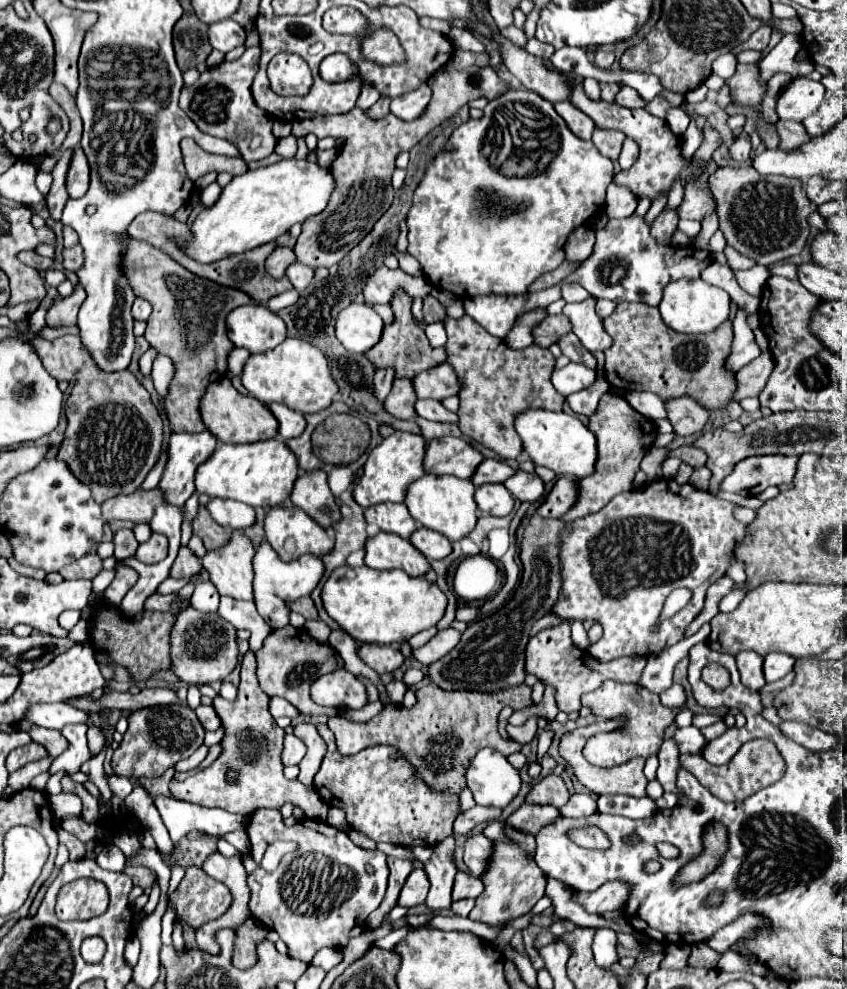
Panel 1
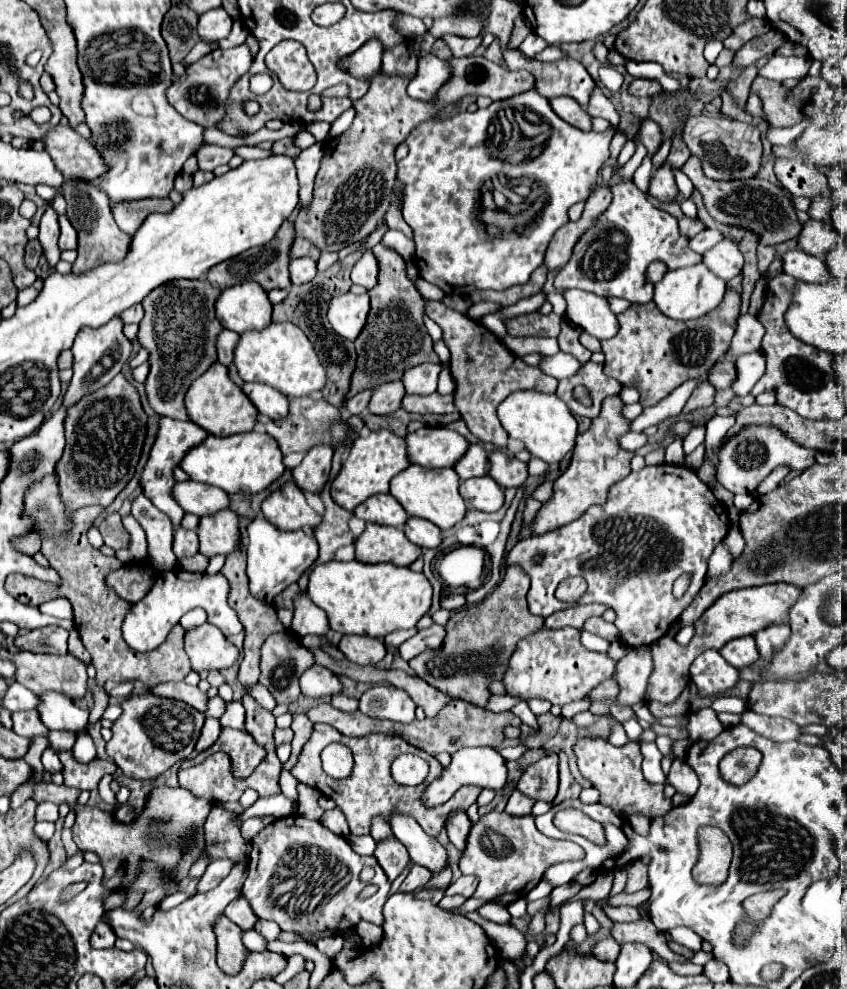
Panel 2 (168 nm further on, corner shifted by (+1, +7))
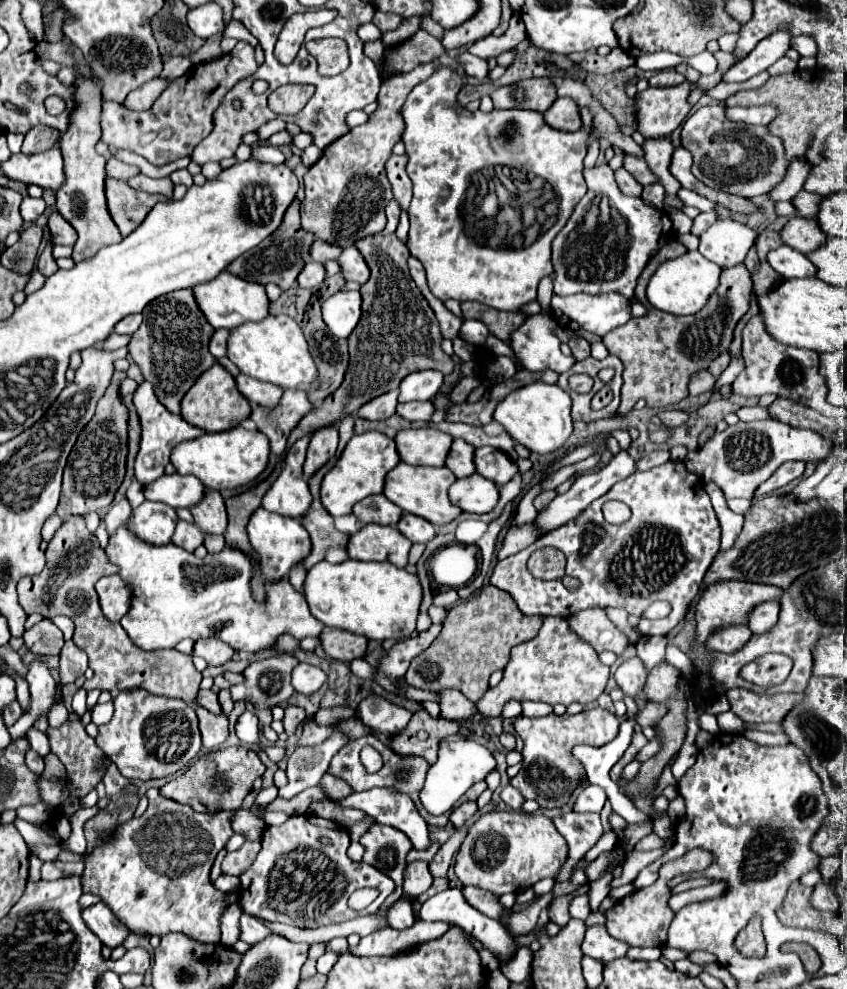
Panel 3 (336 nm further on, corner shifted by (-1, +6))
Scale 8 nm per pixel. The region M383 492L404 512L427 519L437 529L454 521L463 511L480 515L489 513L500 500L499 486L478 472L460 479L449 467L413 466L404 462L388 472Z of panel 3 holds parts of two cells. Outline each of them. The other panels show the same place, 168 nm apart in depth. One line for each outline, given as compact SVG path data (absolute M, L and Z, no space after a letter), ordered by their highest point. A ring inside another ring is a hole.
M400 462L392 471L388 472L383 491L398 507L406 513L412 513L427 519L437 529L454 521L463 511L450 500L450 486L457 481L449 467L413 466Z
M478 472L450 486L450 500L464 512L485 514L495 509L500 500L499 486Z

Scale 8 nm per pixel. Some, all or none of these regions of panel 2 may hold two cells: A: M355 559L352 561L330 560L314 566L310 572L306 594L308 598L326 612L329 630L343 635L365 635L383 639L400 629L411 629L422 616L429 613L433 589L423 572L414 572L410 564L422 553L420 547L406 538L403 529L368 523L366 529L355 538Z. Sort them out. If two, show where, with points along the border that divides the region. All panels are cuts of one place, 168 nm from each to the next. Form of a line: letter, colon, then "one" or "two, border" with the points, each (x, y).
A: two, border (354, 559), (368, 563), (391, 562), (396, 565), (409, 567)

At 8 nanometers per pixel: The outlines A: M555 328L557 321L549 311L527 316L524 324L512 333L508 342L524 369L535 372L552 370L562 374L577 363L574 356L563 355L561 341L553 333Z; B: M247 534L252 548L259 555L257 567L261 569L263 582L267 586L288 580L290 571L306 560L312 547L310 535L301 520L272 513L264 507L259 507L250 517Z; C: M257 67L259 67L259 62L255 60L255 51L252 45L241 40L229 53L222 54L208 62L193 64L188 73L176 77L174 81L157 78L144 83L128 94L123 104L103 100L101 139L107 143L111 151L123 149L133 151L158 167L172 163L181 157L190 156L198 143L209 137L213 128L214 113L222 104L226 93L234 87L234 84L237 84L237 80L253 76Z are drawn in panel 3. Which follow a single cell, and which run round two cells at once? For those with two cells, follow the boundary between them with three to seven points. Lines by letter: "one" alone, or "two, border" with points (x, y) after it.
A: one
B: one
C: two, border (171, 82), (145, 110), (132, 110), (122, 104)

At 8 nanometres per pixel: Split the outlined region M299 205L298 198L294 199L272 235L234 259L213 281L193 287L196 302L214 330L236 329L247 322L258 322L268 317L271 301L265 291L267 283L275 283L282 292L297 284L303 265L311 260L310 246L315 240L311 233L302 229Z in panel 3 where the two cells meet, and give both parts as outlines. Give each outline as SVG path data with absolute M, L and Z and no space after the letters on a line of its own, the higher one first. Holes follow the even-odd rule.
M298 198L294 199L284 214L283 221L278 229L272 235L269 235L267 239L259 243L257 247L234 259L226 267L225 271L245 281L259 283L264 286L267 283L275 283L282 292L295 286L303 265L306 265L311 260L309 255L310 246L312 246L312 242L315 240L311 233L302 229L299 205L300 201Z
M222 271L213 281L193 287L194 297L205 314L206 320L218 329L236 329L247 322L262 321L268 317L270 299L265 291L265 286L259 283L245 281L227 271Z

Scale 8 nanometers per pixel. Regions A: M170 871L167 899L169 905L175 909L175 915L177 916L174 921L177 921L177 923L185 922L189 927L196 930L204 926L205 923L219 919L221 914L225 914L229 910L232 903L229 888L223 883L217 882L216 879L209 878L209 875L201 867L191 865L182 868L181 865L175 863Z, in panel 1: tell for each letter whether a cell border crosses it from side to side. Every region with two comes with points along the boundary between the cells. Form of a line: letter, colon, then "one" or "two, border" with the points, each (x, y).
A: two, border (184, 868), (183, 876), (168, 895), (168, 899)

